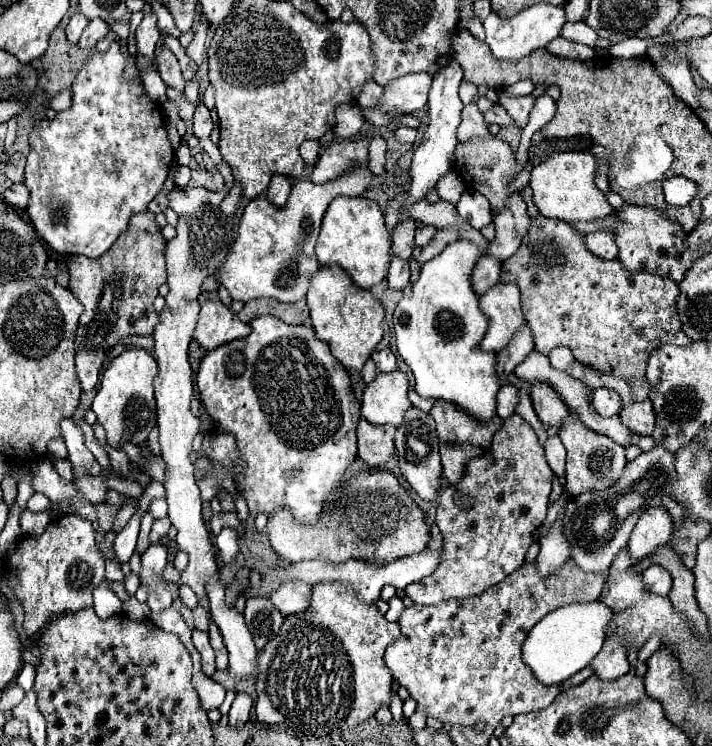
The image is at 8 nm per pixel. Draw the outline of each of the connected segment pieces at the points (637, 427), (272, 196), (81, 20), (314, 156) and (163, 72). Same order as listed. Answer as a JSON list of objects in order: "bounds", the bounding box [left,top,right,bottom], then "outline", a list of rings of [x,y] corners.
[{"bounds":[619,401,655,435],"outline":[[[651,401],[635,403],[631,407],[621,409],[619,417],[625,427],[629,427],[633,433],[639,433],[639,435],[651,435],[655,429],[655,411]]]},{"bounds":[267,175,291,207],"outline":[[[273,175],[269,181],[269,187],[267,187],[267,199],[273,205],[283,207],[287,197],[289,197],[289,191],[291,191],[291,185],[289,185],[287,177],[285,175]]]},{"bounds":[67,13,87,43],"outline":[[[75,13],[71,17],[71,21],[67,23],[67,41],[69,43],[77,43],[85,27],[87,27],[87,19],[81,13]]]},{"bounds":[299,141,321,165],"outline":[[[305,141],[305,143],[299,147],[299,153],[301,153],[301,157],[303,157],[303,161],[305,161],[307,165],[315,165],[315,163],[317,163],[319,151],[321,151],[319,141]]]},{"bounds":[155,47,185,91],"outline":[[[163,47],[163,49],[157,51],[157,57],[155,57],[155,59],[157,59],[159,75],[161,75],[161,79],[165,81],[165,85],[183,91],[185,79],[183,79],[183,75],[181,75],[181,67],[179,67],[175,55],[173,55],[171,51],[167,51],[167,47]]]}]

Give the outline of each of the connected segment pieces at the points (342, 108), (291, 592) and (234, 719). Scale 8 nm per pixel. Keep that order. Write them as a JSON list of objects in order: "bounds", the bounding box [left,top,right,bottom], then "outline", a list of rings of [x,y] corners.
[{"bounds":[333,103,363,139],"outline":[[[355,103],[339,105],[335,111],[335,117],[337,117],[337,123],[335,123],[333,131],[335,131],[335,135],[339,135],[343,139],[355,137],[363,127],[363,115]]]},{"bounds":[271,581,311,615],"outline":[[[287,581],[271,593],[271,601],[275,603],[275,607],[279,607],[283,615],[305,611],[309,599],[311,599],[311,585],[303,581]]]},{"bounds":[229,693,253,729],"outline":[[[237,693],[231,709],[229,709],[229,725],[235,729],[241,729],[249,721],[249,711],[251,711],[253,699],[247,693]]]}]

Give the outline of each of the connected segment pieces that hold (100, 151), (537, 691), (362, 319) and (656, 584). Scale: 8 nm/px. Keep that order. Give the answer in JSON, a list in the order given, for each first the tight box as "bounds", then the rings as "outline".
[{"bounds":[25,41,175,257],"outline":[[[113,41],[107,53],[95,53],[75,77],[71,107],[57,113],[55,119],[43,119],[31,133],[31,151],[25,167],[25,185],[31,193],[27,213],[37,233],[57,253],[101,257],[125,231],[129,219],[145,211],[151,199],[163,189],[175,157],[167,139],[161,105],[151,101],[141,85],[123,79],[123,67],[125,49]]]},{"bounds":[385,559,605,727],"outline":[[[567,559],[563,563],[563,567],[559,567],[555,573],[543,577],[539,575],[537,571],[537,563],[523,563],[519,569],[515,569],[511,575],[507,575],[507,579],[503,579],[501,583],[497,583],[495,587],[489,587],[487,591],[483,591],[481,595],[475,595],[475,597],[467,597],[467,599],[449,599],[449,601],[443,601],[443,603],[437,603],[437,605],[411,605],[411,607],[405,607],[401,617],[399,617],[399,627],[401,627],[401,637],[391,645],[387,647],[385,651],[385,665],[389,667],[393,679],[407,687],[411,697],[417,701],[417,707],[419,711],[425,713],[425,717],[435,717],[439,719],[441,723],[449,723],[449,725],[475,725],[477,721],[483,721],[485,725],[493,725],[497,727],[501,723],[501,719],[505,715],[519,715],[519,713],[529,713],[529,711],[539,711],[539,709],[545,709],[549,707],[549,703],[553,703],[553,699],[559,695],[561,691],[561,685],[553,687],[553,685],[545,685],[545,683],[539,683],[539,679],[533,675],[533,671],[523,663],[521,659],[521,645],[523,641],[527,639],[527,633],[529,629],[541,621],[549,611],[555,611],[557,607],[563,607],[563,605],[569,605],[573,601],[595,601],[599,599],[601,591],[603,591],[603,585],[605,585],[605,577],[599,575],[599,573],[585,573],[581,571],[573,559]]]},{"bounds":[307,265,383,371],"outline":[[[323,265],[313,275],[307,293],[307,305],[311,309],[311,321],[317,337],[329,343],[331,353],[347,371],[361,371],[383,337],[383,305],[367,289],[355,287],[339,265]]]},{"bounds":[643,565,673,597],"outline":[[[649,565],[643,571],[643,581],[649,587],[649,591],[653,591],[657,595],[663,595],[663,597],[671,591],[671,585],[673,585],[673,579],[671,579],[669,571],[663,569],[661,565]]]}]

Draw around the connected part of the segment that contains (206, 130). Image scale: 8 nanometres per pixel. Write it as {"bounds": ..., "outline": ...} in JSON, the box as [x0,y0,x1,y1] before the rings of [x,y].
{"bounds":[193,101,213,139],"outline":[[[199,101],[195,117],[193,117],[193,133],[201,139],[201,137],[209,137],[211,129],[213,129],[213,121],[211,121],[209,109]]]}

